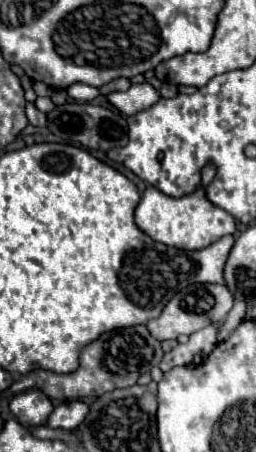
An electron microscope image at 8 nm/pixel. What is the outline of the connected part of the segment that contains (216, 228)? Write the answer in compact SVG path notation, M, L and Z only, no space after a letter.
M211 164L204 167L201 171L200 189L196 193L180 197L180 199L168 197L162 191L158 191L156 187L148 187L134 213L136 225L148 237L156 239L158 243L164 243L164 245L176 247L176 249L184 249L184 251L200 251L200 249L216 243L224 235L234 235L234 231L236 231L234 217L230 213L218 209L216 205L212 205L204 195L204 187L211 183L215 174L216 170Z

